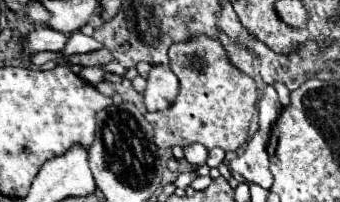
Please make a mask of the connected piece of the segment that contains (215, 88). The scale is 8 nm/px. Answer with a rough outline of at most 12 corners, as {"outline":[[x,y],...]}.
{"outline":[[207,36],[169,48],[179,96],[147,112],[159,148],[235,152],[251,76]]}

